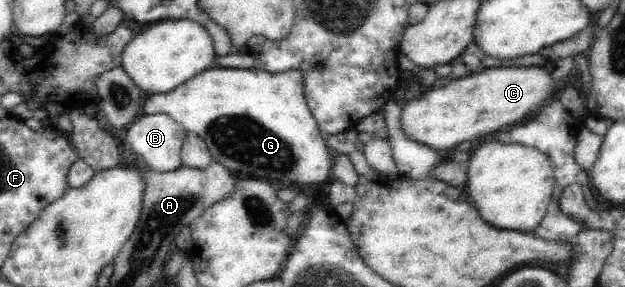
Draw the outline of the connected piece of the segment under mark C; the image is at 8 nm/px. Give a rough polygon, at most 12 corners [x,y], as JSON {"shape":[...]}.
{"shape":[[538,66],[485,68],[401,108],[406,137],[450,150],[558,90]]}

